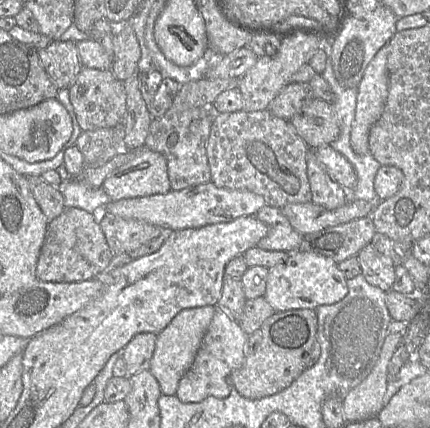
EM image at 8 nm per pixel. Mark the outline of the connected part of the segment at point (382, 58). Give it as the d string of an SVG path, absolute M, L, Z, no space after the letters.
M388 43L382 46L367 65L358 86L355 117L350 144L357 154L369 153L369 132L381 117L389 87L387 69Z

